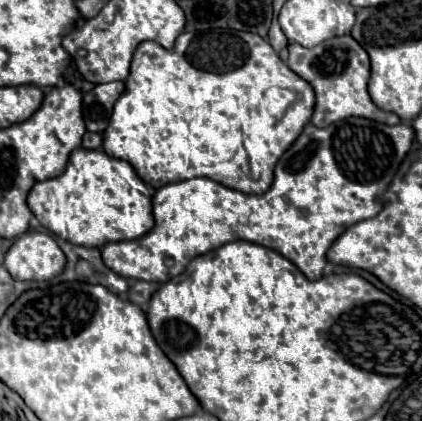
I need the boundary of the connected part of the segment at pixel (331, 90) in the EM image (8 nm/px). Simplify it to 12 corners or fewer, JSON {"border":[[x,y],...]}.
{"border":[[351,35],[311,49],[287,65],[315,89],[311,123],[345,117],[397,125],[367,93],[369,55]]}

